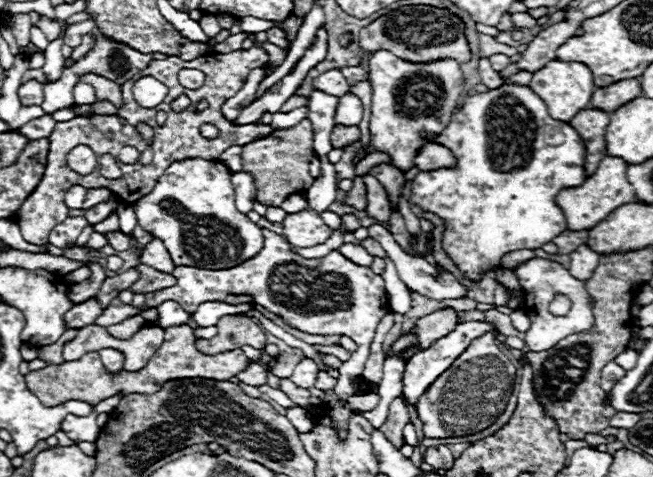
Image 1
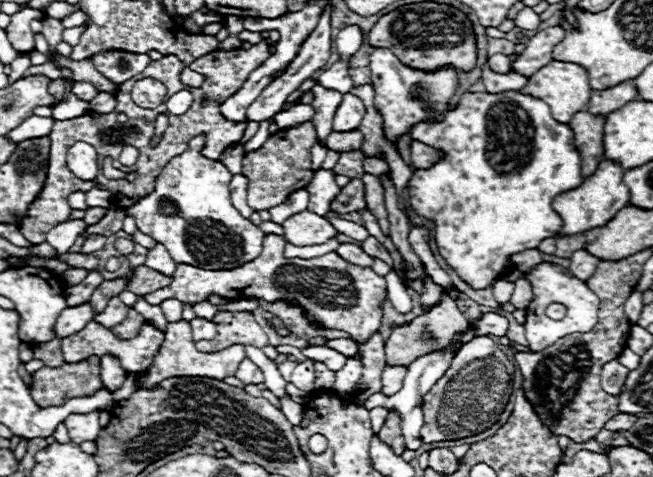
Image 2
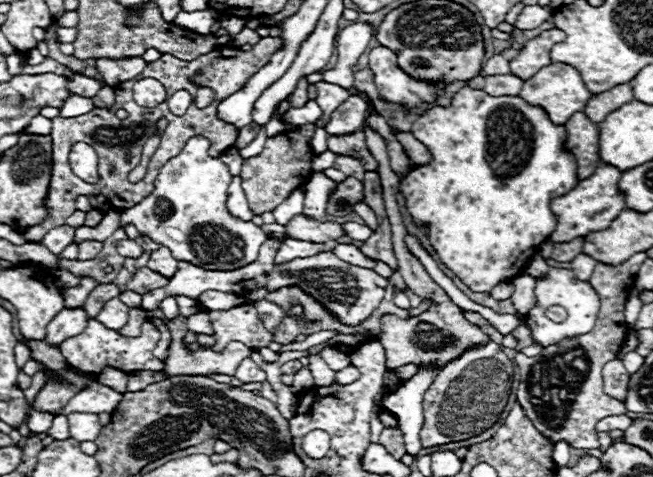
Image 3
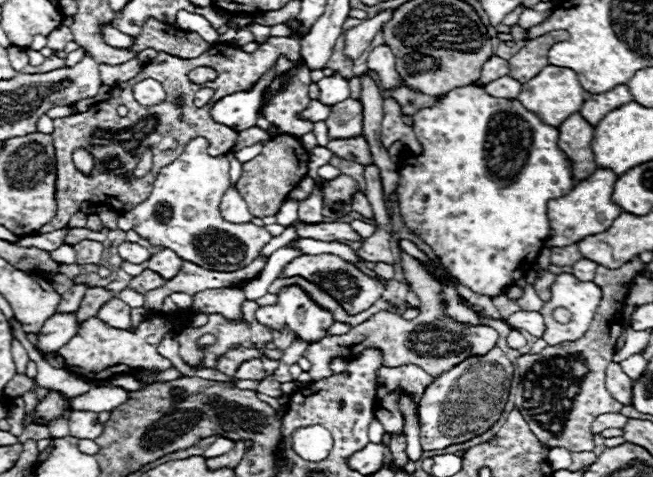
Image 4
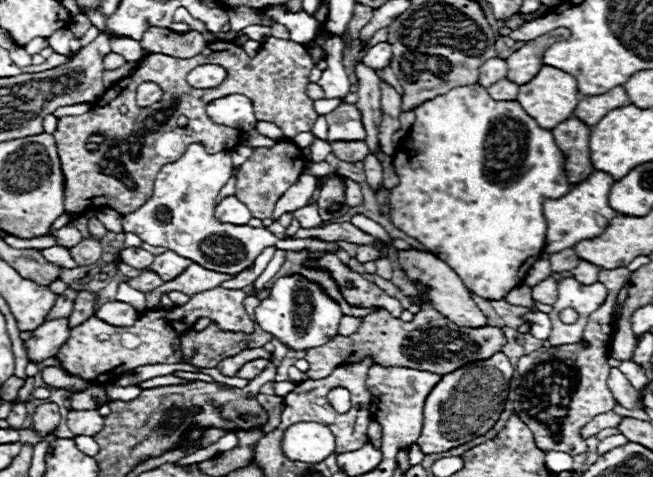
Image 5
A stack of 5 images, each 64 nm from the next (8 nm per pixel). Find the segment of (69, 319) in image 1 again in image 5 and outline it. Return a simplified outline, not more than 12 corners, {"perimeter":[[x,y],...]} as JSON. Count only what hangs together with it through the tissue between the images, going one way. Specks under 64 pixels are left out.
{"perimeter":[[68,318],[40,324],[24,350],[30,362],[54,358],[68,340]]}

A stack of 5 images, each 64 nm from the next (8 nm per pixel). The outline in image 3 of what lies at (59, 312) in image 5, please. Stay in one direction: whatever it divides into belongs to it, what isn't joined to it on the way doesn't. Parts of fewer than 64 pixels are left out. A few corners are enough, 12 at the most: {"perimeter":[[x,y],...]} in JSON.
{"perimeter":[[92,278],[64,292],[64,308],[80,308],[98,286]]}

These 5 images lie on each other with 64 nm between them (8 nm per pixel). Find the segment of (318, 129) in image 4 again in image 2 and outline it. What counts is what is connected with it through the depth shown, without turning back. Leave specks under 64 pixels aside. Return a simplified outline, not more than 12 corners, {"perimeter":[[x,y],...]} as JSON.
{"perimeter":[[320,142],[312,146],[312,170],[320,168],[328,148]]}

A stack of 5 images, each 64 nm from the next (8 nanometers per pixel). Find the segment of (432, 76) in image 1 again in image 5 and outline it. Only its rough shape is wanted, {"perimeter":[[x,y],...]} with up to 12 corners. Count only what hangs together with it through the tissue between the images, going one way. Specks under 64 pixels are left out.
{"perimeter":[[388,42],[370,46],[364,64],[382,70],[392,60]]}

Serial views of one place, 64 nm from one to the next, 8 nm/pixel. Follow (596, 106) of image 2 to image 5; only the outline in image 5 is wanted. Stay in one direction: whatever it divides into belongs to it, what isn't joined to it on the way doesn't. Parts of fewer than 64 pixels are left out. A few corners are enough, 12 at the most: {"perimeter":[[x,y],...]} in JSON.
{"perimeter":[[622,86],[582,98],[574,118],[594,126],[610,110],[630,104]]}

